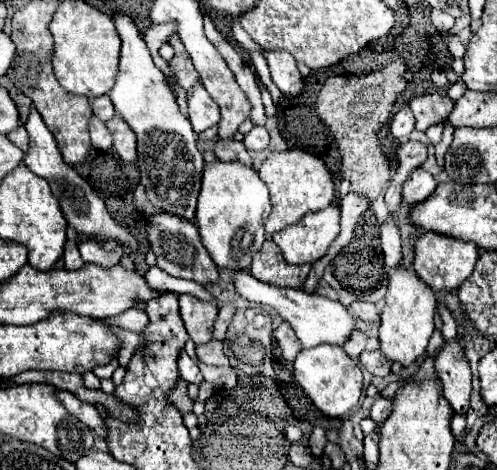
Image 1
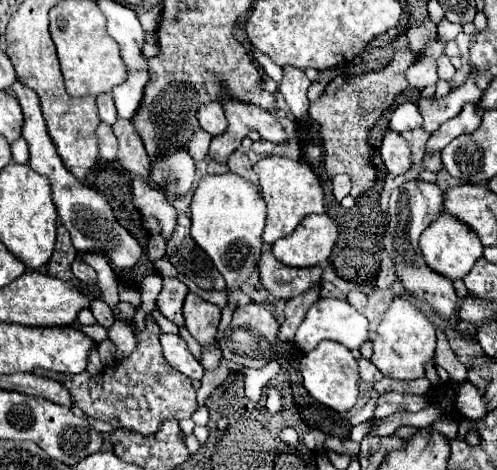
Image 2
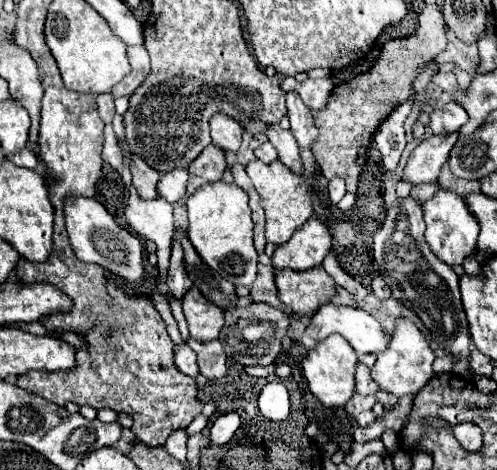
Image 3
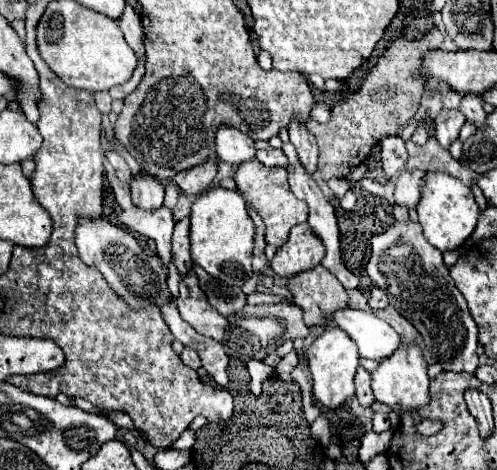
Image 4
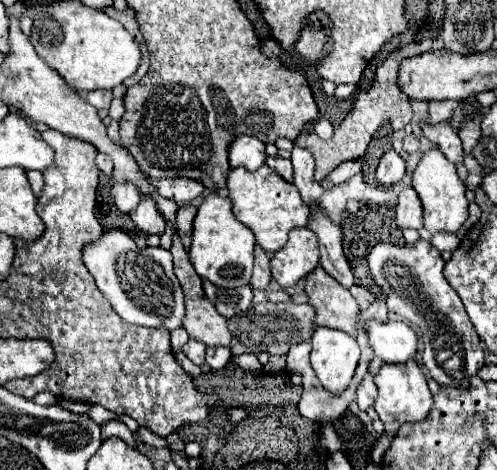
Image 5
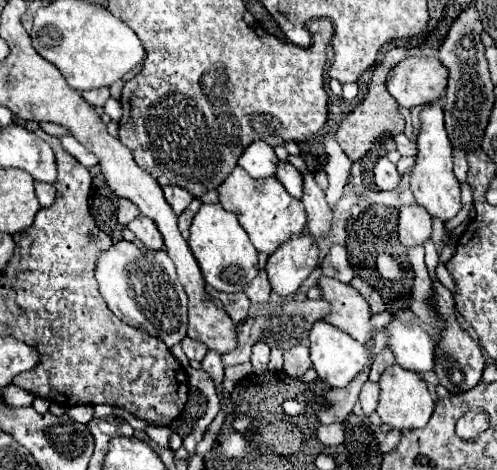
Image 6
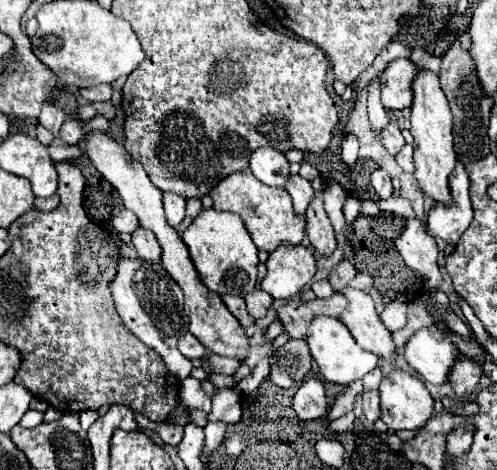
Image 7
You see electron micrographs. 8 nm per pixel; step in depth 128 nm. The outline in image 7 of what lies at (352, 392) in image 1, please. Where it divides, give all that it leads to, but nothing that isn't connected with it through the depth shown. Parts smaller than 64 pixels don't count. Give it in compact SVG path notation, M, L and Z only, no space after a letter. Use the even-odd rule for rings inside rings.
M398 301L387 304L380 317L388 330L402 329L407 322L407 305ZM316 316L308 328L308 336L306 342L310 346L310 354L316 360L320 374L334 384L350 384L354 380L360 380L364 374L368 374L370 370L374 370L378 366L378 356L362 350L356 340L352 338L350 330L340 324L338 318L328 318L328 316Z

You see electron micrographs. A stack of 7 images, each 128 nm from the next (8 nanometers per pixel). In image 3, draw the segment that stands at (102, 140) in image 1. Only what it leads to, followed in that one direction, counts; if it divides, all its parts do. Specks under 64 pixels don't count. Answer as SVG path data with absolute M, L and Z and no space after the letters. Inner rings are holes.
M112 126L104 128L104 136L106 136L106 142L104 142L104 150L102 150L102 160L120 172L122 170L122 152L118 148L118 138L116 138Z

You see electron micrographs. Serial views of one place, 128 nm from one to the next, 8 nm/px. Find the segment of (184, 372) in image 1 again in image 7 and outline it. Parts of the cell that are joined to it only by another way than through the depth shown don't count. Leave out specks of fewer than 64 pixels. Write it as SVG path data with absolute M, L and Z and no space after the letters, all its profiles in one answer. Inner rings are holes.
M188 332L188 334L184 334L184 336L180 338L180 352L182 352L184 356L188 356L190 360L194 360L194 358L202 358L202 356L206 354L206 348L198 342L198 338L194 338L194 336Z

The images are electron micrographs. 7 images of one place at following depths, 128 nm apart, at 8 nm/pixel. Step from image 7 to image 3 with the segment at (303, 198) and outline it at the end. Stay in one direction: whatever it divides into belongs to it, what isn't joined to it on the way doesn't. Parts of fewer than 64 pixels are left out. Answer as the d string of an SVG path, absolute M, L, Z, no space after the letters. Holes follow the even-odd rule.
M264 142L264 144L260 144L256 150L254 150L254 156L258 158L258 160L262 160L262 162L274 162L274 160L278 160L278 152L276 152L276 148L270 144L270 142Z

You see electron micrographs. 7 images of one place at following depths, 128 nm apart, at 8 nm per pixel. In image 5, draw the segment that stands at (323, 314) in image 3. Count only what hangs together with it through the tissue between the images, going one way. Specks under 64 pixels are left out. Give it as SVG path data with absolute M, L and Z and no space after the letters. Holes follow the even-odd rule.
M366 322L374 354L390 364L406 364L418 352L418 336L406 322Z

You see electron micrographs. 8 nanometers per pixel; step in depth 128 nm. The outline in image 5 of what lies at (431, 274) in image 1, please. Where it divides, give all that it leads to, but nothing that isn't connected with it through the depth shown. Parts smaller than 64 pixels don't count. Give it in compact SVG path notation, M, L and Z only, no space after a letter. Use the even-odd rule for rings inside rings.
M432 146L422 160L418 162L416 170L412 172L412 188L422 200L424 208L424 228L430 234L436 232L456 232L464 220L468 218L468 200L464 196L464 184L456 174L456 166L448 162L444 152L438 146Z

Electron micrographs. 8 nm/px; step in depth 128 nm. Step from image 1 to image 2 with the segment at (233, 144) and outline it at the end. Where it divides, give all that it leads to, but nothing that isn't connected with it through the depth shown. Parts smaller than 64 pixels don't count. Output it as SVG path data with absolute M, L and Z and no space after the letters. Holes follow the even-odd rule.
M232 152L232 156L228 158L228 168L230 168L234 174L238 174L238 176L242 176L242 178L246 178L246 180L252 180L254 186L258 188L258 178L256 178L256 174L254 174L254 170L252 170L252 162L248 160L246 154L242 154L242 152Z

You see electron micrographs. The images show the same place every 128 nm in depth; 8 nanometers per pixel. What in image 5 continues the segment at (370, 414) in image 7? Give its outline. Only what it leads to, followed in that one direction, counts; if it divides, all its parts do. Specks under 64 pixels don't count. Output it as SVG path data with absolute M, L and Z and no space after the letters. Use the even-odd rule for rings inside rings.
M366 374L362 384L358 386L358 398L356 398L360 410L368 410L374 404L376 396L378 396L378 388L374 384L374 378L372 378L372 374Z

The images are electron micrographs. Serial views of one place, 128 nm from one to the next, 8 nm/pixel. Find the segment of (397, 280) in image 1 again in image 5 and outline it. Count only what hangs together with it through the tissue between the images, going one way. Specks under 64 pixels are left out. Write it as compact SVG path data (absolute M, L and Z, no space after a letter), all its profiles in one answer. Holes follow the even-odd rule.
M410 360L408 364L384 364L380 372L374 376L374 382L378 386L378 398L374 402L374 410L384 422L388 434L394 436L402 424L420 422L428 416L432 408L432 394L416 360Z

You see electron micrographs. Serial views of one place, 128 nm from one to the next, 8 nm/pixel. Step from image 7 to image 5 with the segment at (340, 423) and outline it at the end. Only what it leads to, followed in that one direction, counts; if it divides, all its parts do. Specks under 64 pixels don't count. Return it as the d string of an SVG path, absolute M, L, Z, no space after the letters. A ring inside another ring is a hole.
M326 424L322 430L322 436L320 436L320 446L326 448L328 452L336 452L336 450L340 450L340 444L342 444L342 440L340 440L338 432L334 430L334 426Z

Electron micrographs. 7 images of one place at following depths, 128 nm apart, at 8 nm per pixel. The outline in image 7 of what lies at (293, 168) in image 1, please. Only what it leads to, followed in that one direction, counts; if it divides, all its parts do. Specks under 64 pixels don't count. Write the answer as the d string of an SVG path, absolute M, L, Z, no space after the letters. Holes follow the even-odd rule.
M240 170L240 172L232 172L230 176L226 176L216 188L212 188L210 198L214 202L212 208L234 212L242 218L258 250L274 252L284 242L300 244L304 238L306 220L294 214L290 194L282 188L270 188L262 184L250 170Z

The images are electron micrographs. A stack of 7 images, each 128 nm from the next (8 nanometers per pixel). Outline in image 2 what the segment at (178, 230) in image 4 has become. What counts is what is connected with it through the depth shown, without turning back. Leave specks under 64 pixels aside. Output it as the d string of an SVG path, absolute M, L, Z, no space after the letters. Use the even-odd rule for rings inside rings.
M164 278L162 280L162 292L156 300L156 306L176 326L184 324L182 304L184 304L186 294L188 294L188 286L184 282L180 282L178 278Z

